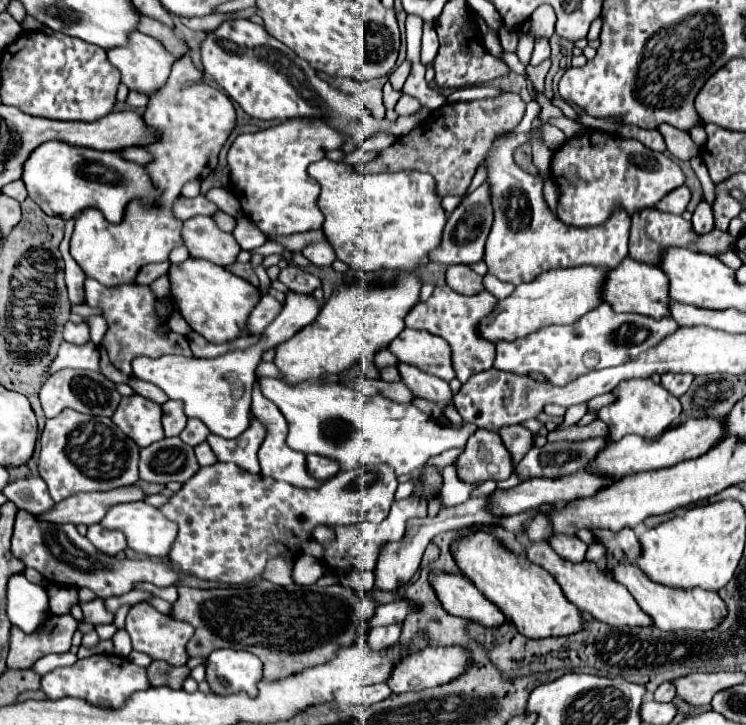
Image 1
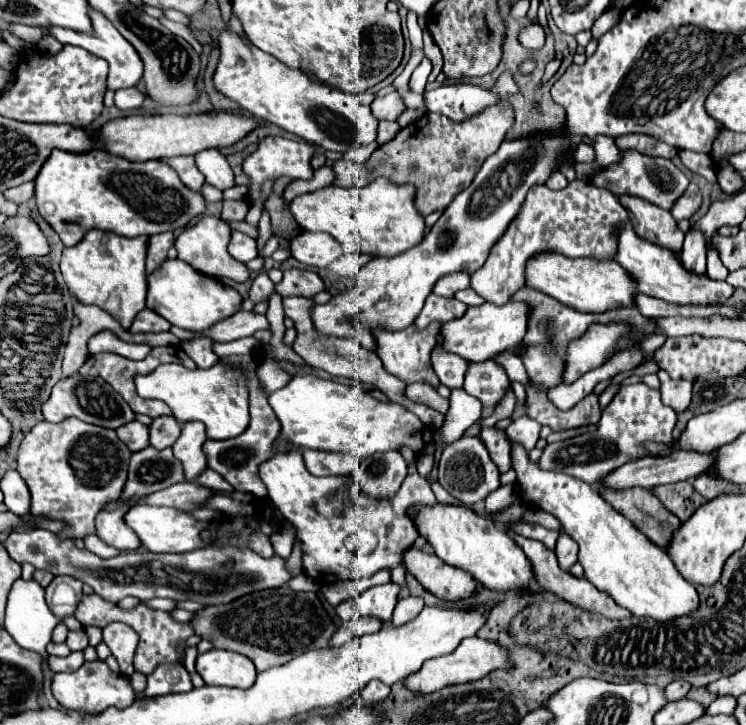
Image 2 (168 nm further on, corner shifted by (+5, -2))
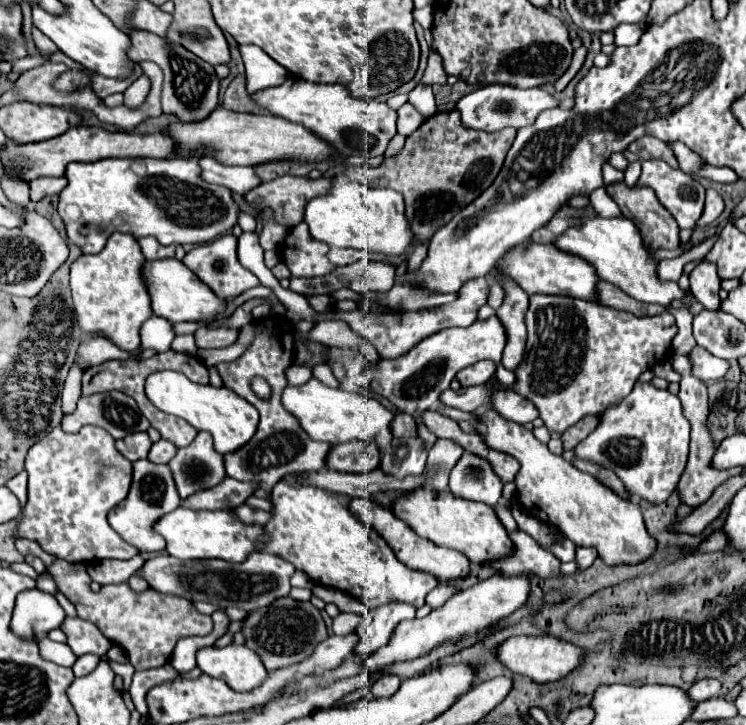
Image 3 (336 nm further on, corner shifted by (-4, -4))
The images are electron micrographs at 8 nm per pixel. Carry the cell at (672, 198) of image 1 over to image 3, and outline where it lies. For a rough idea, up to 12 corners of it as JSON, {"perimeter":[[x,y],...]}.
{"perimeter":[[707,189],[699,227],[711,225],[723,213],[723,199]]}

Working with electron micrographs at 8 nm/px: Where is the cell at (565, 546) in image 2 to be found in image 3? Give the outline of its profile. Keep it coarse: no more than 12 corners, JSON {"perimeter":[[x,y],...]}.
{"perimeter":[[577,547],[577,565],[587,569],[599,553],[593,547]]}

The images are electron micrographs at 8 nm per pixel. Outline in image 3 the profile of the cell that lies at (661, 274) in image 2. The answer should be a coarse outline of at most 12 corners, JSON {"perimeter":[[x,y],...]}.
{"perimeter":[[581,219],[553,245],[643,303],[683,299],[657,279],[629,219]]}

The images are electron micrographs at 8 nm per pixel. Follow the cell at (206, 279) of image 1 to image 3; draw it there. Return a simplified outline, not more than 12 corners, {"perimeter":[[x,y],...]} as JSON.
{"perimeter":[[179,259],[145,261],[155,315],[209,321],[225,307]]}

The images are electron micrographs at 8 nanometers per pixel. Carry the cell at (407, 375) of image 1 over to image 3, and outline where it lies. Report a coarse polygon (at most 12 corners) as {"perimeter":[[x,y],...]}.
{"perimeter":[[469,279],[457,299],[421,311],[371,319],[329,309],[315,321],[345,321],[381,359],[421,339],[469,327],[487,303],[489,281]]}

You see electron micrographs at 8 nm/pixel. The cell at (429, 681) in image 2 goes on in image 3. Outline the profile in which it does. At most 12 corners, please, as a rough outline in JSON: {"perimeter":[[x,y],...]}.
{"perimeter":[[553,635],[511,637],[499,659],[551,683],[583,663],[585,649]]}

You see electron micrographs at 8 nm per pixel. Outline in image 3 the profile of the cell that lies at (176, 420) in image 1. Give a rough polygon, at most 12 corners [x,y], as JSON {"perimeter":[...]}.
{"perimeter":[[165,439],[151,447],[151,463],[169,463],[177,447]]}

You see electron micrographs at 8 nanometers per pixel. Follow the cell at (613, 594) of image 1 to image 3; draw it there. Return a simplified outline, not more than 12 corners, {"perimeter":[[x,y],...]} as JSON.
{"perimeter":[[525,531],[509,533],[515,551],[485,563],[505,575],[559,575],[559,559]]}

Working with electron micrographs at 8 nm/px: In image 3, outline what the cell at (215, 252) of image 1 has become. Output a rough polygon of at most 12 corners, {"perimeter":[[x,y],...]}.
{"perimeter":[[229,233],[183,263],[223,301],[259,285]]}

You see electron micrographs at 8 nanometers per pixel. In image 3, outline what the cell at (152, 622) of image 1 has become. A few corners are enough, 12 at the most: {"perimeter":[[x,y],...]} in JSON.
{"perimeter":[[53,561],[59,591],[141,671],[209,635],[193,601],[129,583],[89,589],[85,567]]}

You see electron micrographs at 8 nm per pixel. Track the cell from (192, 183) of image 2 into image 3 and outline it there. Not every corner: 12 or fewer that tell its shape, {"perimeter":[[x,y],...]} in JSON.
{"perimeter":[[199,159],[203,179],[247,195],[263,183],[251,167]]}

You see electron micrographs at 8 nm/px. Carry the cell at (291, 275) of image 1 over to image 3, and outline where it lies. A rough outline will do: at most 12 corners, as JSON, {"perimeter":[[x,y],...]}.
{"perimeter":[[305,223],[291,227],[279,247],[293,277],[321,277],[335,269],[329,245]]}

